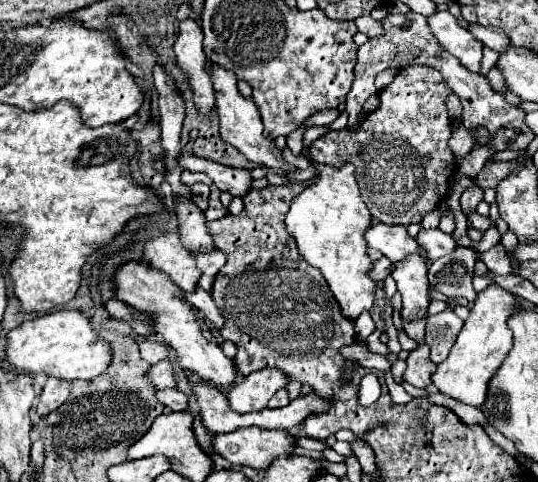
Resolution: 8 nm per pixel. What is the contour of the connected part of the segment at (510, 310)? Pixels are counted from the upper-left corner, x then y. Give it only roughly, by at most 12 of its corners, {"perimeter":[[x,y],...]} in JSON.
{"perimeter":[[497,283],[477,293],[449,357],[441,393],[481,407],[513,345],[521,307]]}

